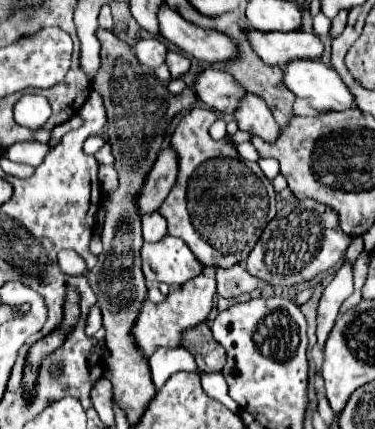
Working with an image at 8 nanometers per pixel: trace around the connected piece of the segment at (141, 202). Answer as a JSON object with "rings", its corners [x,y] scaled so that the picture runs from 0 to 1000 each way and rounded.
{"rings":[[[445,343],[440,352],[424,357],[419,375],[392,403],[376,450],[360,469],[376,501],[392,501],[424,487],[424,478],[435,473],[435,459],[445,459],[445,450],[456,445],[456,431],[467,431],[467,403],[472,403],[467,357],[456,357],[456,347]]]}

